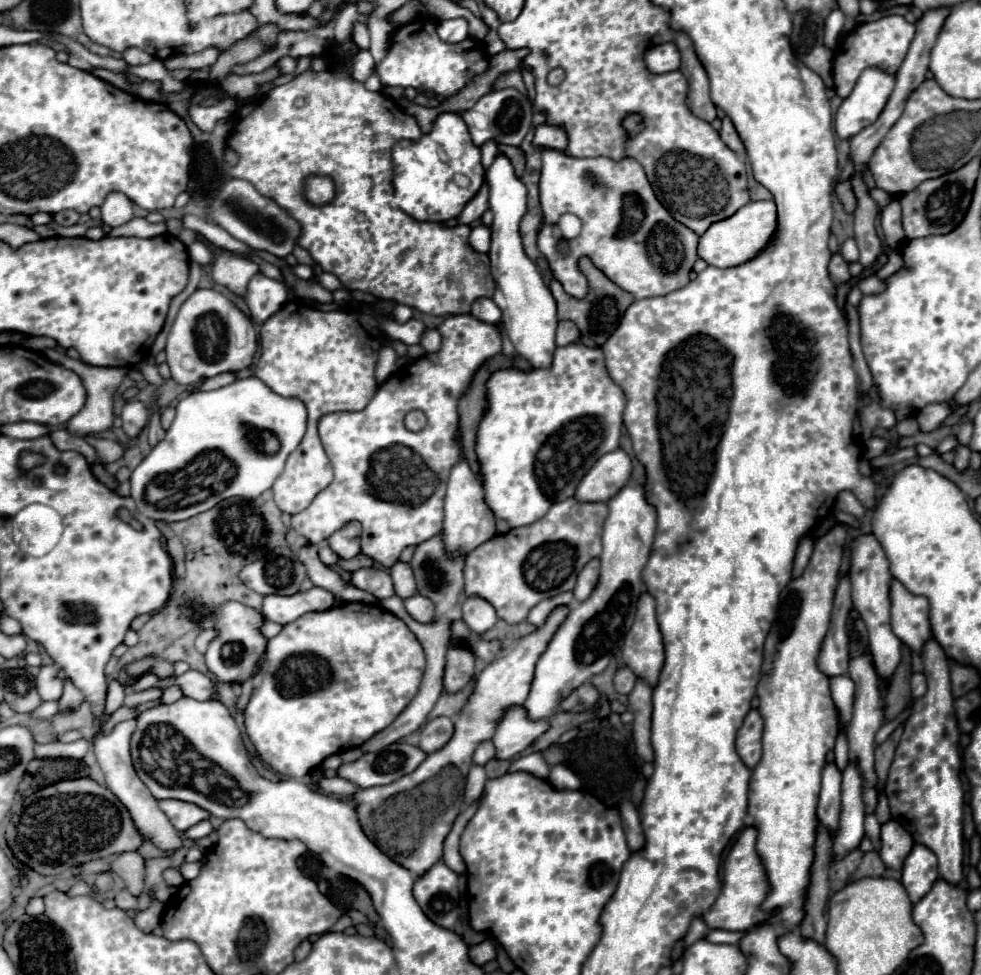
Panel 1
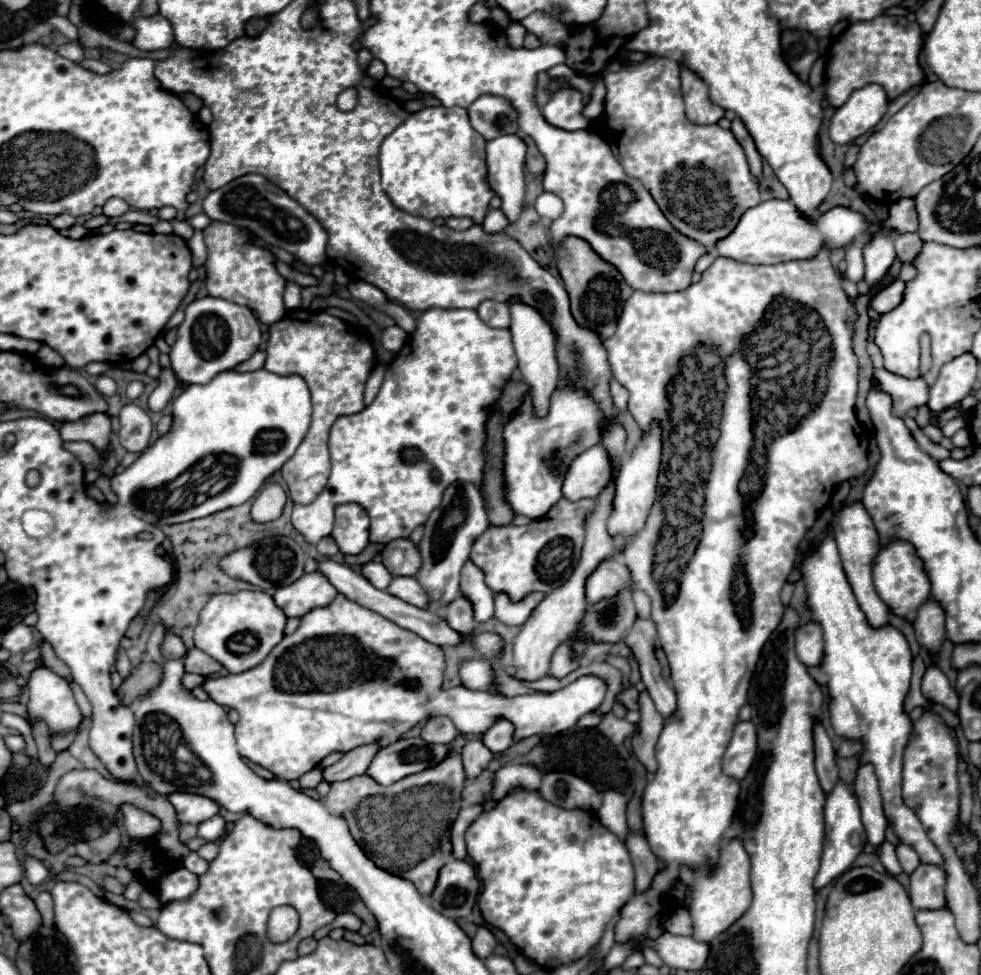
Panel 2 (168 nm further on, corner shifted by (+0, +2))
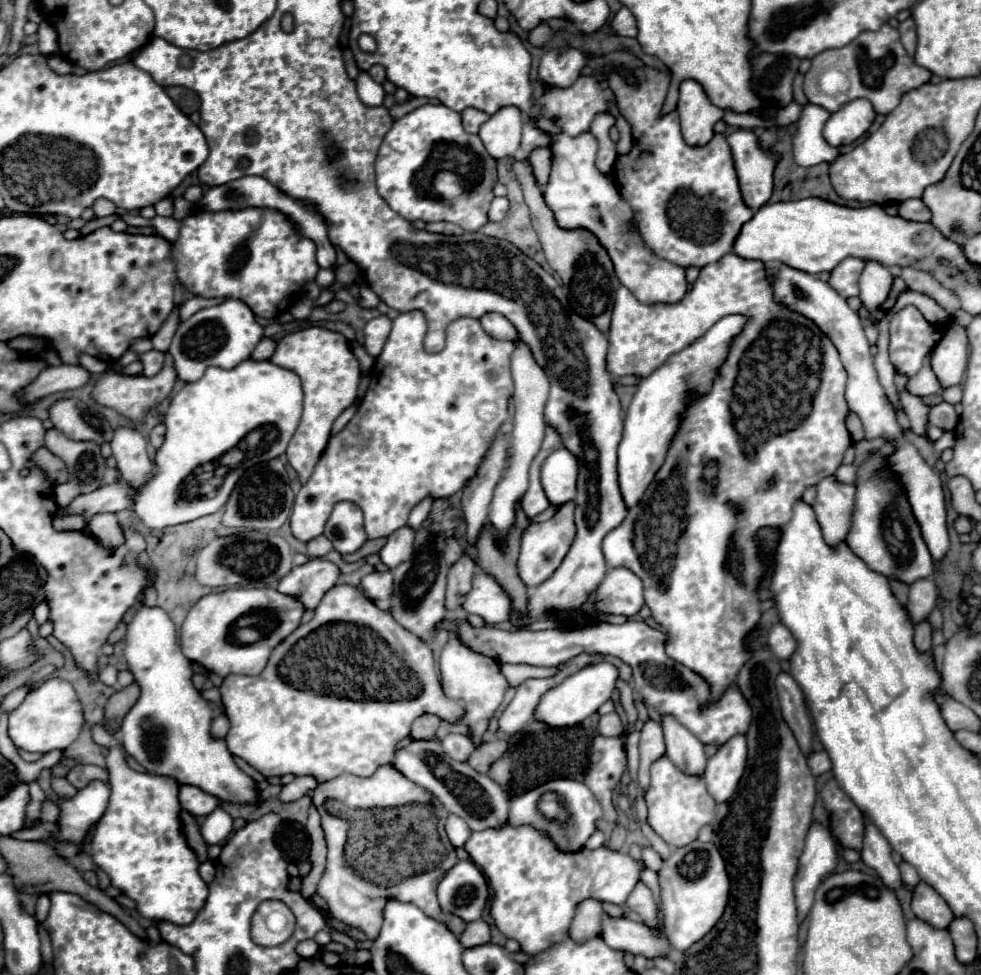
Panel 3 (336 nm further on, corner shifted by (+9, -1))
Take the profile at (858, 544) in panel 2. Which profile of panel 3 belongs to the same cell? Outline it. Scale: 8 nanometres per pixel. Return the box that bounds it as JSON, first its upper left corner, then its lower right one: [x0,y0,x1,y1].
[813,475,853,545]

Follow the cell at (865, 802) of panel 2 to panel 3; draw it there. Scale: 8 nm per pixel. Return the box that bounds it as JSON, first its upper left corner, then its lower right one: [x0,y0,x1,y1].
[861,819,903,891]

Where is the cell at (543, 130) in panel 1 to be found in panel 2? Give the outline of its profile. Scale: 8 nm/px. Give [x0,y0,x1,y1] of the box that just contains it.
[542,88,596,132]

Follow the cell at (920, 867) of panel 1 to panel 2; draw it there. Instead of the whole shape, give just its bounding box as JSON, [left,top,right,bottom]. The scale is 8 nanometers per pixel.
[910,864,946,910]

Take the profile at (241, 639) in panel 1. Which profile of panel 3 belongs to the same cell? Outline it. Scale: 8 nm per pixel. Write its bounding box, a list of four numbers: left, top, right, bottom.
[181,589,305,677]

